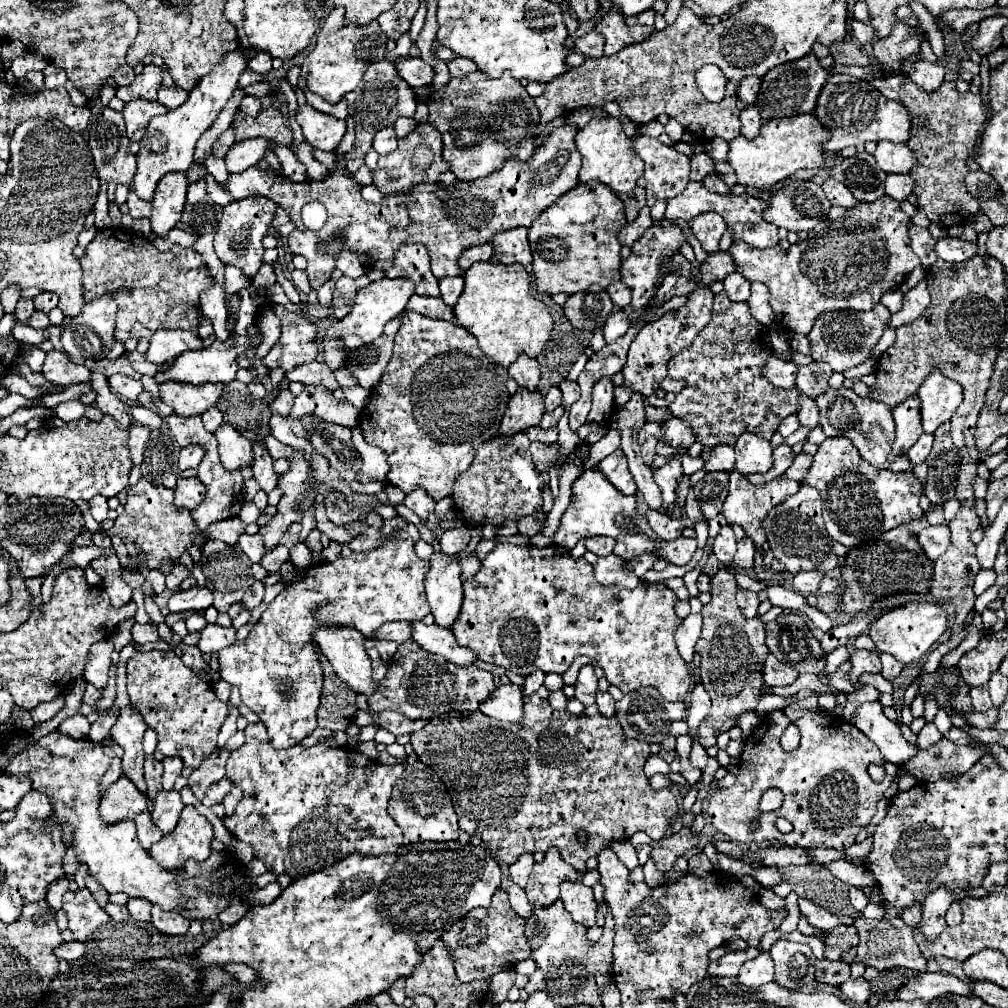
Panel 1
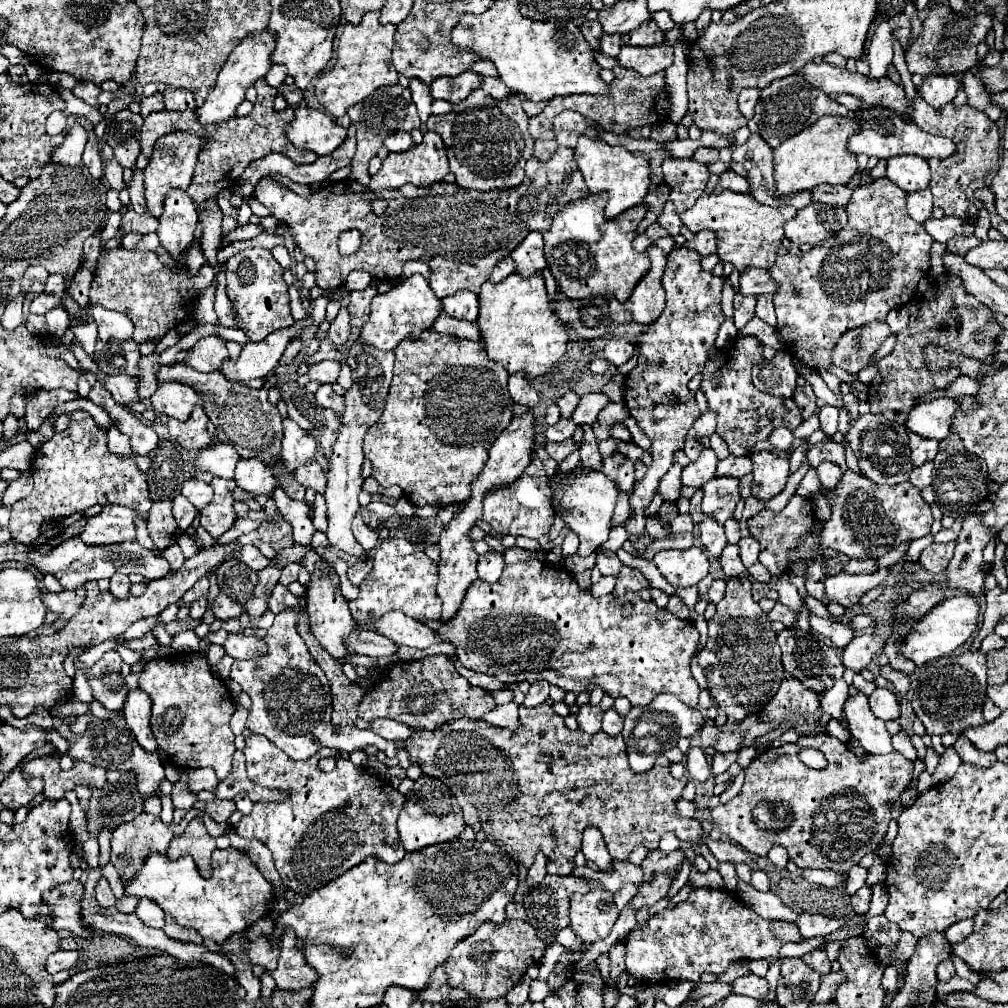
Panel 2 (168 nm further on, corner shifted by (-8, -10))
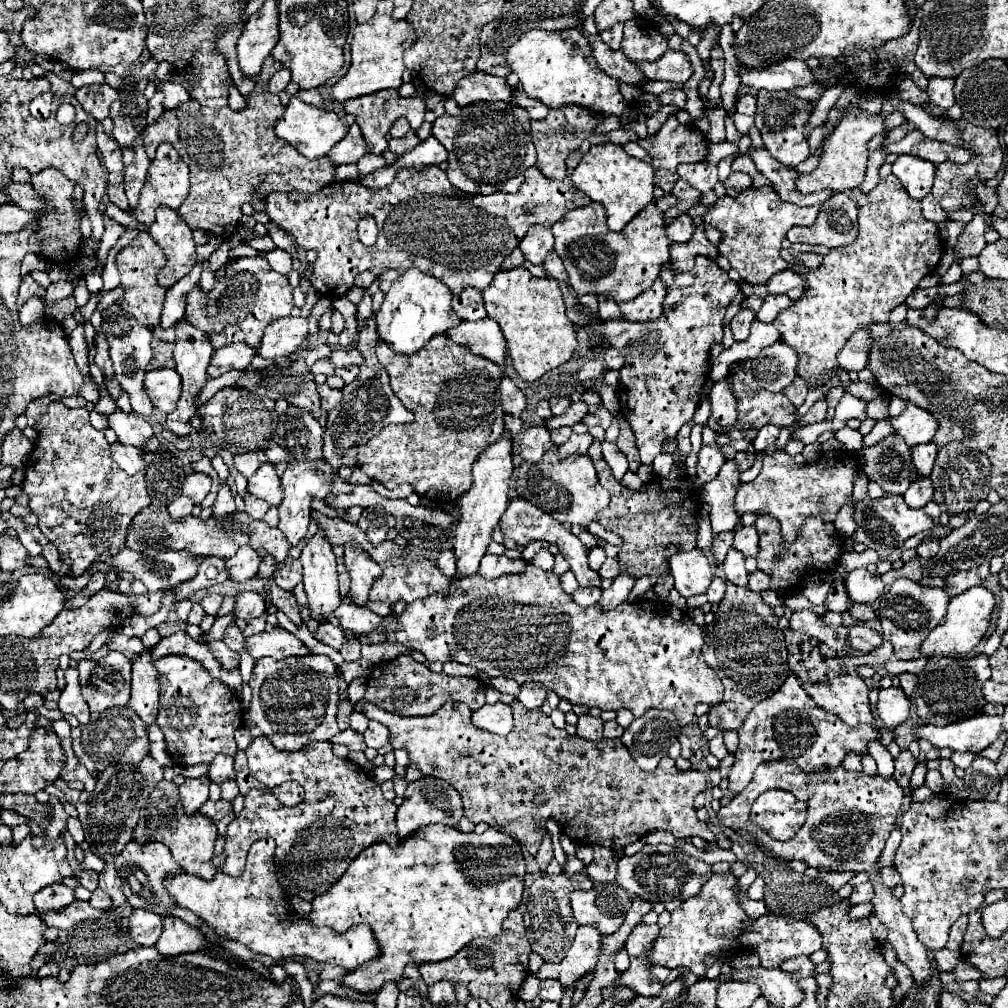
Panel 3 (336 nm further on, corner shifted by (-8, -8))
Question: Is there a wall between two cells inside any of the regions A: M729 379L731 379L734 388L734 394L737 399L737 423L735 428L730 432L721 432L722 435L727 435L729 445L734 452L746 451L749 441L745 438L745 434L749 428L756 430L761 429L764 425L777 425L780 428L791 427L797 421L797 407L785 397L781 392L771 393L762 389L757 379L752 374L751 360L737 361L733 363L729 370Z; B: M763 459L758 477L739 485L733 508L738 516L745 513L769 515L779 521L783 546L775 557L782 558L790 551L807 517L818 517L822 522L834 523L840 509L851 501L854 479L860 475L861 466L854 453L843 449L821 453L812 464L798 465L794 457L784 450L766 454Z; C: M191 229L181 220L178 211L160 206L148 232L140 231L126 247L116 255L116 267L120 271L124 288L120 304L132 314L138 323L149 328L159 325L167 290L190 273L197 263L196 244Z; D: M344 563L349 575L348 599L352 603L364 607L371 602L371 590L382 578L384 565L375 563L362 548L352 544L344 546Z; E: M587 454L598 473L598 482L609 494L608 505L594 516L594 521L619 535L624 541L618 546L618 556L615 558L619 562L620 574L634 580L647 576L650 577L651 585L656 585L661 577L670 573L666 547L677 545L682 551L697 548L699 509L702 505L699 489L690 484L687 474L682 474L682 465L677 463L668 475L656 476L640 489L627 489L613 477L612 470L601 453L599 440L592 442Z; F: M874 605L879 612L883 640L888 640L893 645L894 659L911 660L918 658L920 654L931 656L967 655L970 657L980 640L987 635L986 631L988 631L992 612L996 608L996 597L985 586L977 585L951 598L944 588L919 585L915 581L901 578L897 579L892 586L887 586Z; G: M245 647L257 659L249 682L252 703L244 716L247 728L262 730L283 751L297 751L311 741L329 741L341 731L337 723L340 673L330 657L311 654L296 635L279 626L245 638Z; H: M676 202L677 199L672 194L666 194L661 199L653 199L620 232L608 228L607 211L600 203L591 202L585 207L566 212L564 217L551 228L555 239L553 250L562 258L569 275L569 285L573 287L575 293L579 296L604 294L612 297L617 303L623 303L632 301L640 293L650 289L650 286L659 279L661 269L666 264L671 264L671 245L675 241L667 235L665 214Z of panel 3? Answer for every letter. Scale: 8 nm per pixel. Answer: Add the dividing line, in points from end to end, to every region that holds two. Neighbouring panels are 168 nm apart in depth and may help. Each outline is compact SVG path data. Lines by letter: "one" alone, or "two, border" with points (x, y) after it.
A: one
B: one
C: two, border (148, 232), (147, 234), (164, 255), (164, 263), (157, 271), (156, 279), (167, 289)
D: one
E: one
F: two, border (951, 598), (942, 619), (920, 643), (921, 653)
G: two, border (311, 654), (283, 659), (266, 656), (257, 660)
H: one

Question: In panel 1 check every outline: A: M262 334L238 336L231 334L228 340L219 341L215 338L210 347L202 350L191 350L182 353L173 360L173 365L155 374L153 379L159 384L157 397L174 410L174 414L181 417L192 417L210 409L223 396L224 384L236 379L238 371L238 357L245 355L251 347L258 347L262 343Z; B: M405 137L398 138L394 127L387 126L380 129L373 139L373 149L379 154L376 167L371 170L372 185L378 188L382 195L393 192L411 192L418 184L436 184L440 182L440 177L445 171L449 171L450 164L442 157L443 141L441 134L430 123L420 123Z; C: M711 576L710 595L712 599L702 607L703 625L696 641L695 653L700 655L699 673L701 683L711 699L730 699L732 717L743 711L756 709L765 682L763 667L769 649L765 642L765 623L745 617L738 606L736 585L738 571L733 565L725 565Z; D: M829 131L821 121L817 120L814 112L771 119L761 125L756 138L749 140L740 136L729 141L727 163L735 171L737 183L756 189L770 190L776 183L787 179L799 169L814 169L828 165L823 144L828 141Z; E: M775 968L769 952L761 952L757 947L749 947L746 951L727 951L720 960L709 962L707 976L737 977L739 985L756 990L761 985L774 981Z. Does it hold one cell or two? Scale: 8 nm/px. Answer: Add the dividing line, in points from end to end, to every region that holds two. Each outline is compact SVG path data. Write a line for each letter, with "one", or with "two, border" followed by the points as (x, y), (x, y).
A: two, border (159, 384), (169, 379), (183, 383), (219, 382), (223, 384)
B: two, border (399, 138), (396, 141), (395, 148), (379, 156)
C: one
D: one
E: two, border (761, 952), (747, 960), (739, 968), (737, 976)

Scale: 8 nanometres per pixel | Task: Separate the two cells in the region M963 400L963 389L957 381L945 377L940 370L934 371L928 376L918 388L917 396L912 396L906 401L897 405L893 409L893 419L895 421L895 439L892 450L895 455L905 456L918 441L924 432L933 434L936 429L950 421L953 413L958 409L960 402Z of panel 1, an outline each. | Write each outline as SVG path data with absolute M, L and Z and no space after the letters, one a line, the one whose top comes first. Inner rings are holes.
M940 370L934 371L918 388L920 418L923 431L933 434L936 429L950 421L963 400L963 389L957 381L945 377Z
M912 396L893 409L895 421L895 439L892 450L895 455L905 456L918 441L923 431L920 418L920 398Z

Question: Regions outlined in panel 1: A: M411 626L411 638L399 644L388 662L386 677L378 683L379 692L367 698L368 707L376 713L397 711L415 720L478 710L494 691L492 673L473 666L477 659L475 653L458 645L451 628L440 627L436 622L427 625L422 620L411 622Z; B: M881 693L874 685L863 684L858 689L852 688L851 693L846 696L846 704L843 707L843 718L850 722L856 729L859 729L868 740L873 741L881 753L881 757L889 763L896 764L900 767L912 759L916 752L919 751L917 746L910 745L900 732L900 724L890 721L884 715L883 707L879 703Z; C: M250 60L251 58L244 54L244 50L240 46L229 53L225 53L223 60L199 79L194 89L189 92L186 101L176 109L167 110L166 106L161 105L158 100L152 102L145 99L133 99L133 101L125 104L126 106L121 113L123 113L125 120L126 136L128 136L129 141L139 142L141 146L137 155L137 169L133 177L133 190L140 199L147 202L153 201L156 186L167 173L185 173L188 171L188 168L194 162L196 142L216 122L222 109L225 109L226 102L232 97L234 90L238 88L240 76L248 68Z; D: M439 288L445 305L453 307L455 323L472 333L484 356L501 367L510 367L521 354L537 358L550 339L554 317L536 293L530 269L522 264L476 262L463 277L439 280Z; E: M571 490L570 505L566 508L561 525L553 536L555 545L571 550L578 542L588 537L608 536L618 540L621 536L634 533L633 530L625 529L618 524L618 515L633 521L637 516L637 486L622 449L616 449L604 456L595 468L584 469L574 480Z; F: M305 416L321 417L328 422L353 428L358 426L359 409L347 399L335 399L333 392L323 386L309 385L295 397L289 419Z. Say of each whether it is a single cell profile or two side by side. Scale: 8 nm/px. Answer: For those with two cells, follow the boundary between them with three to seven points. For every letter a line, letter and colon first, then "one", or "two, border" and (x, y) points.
A: two, border (410, 638), (425, 650), (439, 653), (454, 664), (472, 666)
B: two, border (878, 702), (867, 701), (863, 703), (854, 712), (850, 721)
C: two, border (167, 111), (157, 114), (147, 124), (139, 142)
D: two, border (463, 277), (463, 291), (452, 306)
E: two, border (596, 467), (618, 490), (625, 494), (634, 495)
F: one

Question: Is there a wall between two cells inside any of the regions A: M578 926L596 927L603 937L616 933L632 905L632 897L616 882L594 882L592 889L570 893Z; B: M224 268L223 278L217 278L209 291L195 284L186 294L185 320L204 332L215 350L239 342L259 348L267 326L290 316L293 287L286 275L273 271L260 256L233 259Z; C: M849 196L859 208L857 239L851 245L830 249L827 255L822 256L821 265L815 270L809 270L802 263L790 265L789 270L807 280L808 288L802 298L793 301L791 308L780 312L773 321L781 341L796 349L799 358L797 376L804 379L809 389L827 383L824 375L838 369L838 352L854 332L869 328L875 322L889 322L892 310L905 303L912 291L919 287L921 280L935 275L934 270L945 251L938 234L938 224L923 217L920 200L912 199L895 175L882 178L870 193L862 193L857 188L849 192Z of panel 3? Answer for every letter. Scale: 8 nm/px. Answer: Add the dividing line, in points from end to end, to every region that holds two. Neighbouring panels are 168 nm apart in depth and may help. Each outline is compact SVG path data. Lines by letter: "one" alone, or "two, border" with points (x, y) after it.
A: one
B: one
C: one

